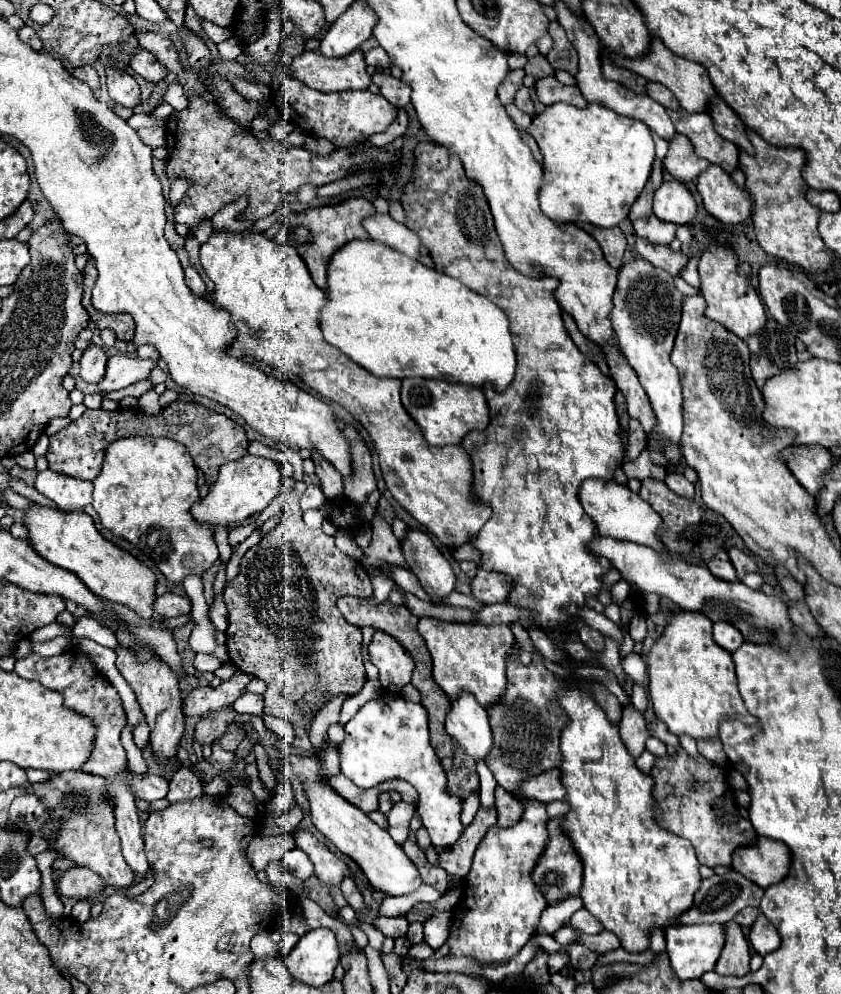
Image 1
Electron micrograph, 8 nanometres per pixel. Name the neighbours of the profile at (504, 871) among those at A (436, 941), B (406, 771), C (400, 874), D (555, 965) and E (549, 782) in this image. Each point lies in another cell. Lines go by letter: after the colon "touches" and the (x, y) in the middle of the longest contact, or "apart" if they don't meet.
A: touches (449, 928)
B: apart
C: apart
D: apart
E: touches (536, 801)

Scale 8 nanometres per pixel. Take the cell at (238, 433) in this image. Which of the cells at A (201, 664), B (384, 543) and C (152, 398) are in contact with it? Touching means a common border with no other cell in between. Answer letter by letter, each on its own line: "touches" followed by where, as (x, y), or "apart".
A: apart
B: apart
C: touches (149, 412)

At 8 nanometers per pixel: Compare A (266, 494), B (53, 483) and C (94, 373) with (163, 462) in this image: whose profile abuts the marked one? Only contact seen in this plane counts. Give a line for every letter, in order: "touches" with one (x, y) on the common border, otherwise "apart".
A: touches (197, 518)
B: touches (91, 492)
C: apart

